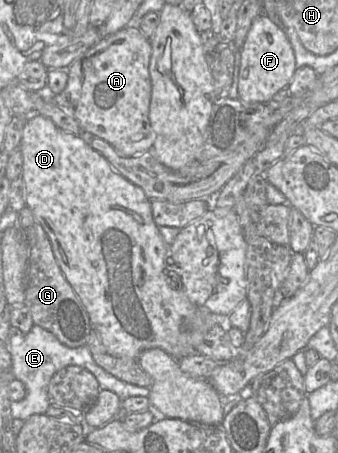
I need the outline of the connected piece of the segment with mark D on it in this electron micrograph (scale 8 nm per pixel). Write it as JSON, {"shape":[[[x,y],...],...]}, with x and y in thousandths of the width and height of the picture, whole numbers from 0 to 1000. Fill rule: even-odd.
{"shape":[[[101,252],[83,258],[71,278],[56,331],[68,344],[62,391],[77,413],[77,455],[92,461],[107,486],[139,514],[180,598],[246,671],[263,698],[272,726],[290,735],[305,762],[328,784],[405,792],[420,775],[473,768],[512,790],[533,795],[544,788],[589,781],[580,775],[589,755],[601,748],[609,728],[636,715],[648,715],[660,724],[666,720],[686,724],[672,715],[675,698],[630,693],[612,680],[568,669],[547,645],[527,634],[521,611],[503,598],[494,598],[500,541],[485,532],[470,512],[470,501],[453,486],[447,442],[429,430],[420,415],[343,380],[317,351],[266,322],[260,305],[251,298],[186,289],[145,260],[118,252]]]}

